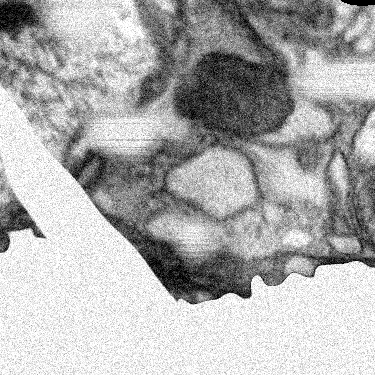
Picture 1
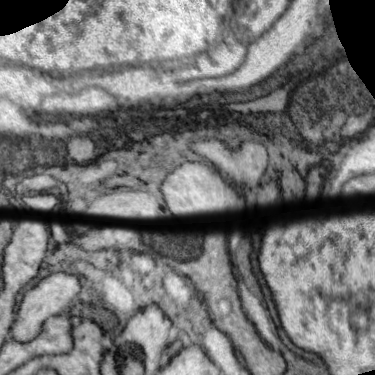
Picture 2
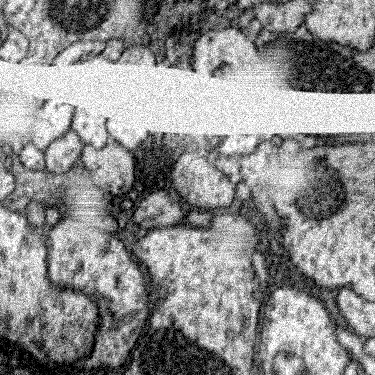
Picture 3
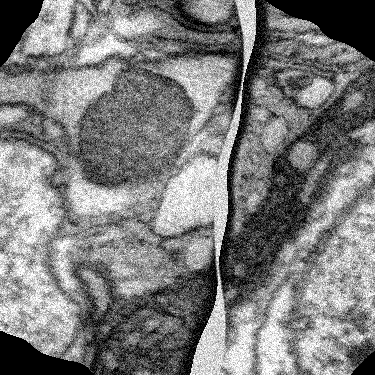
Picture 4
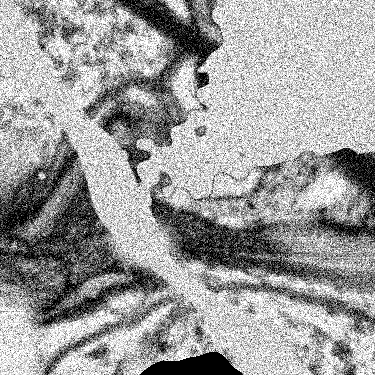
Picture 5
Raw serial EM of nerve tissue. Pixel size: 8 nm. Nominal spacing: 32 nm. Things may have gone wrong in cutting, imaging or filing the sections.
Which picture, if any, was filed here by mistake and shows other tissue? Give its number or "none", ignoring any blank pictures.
3

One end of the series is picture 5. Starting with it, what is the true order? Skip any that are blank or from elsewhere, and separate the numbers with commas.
5, 4, 1, 2

